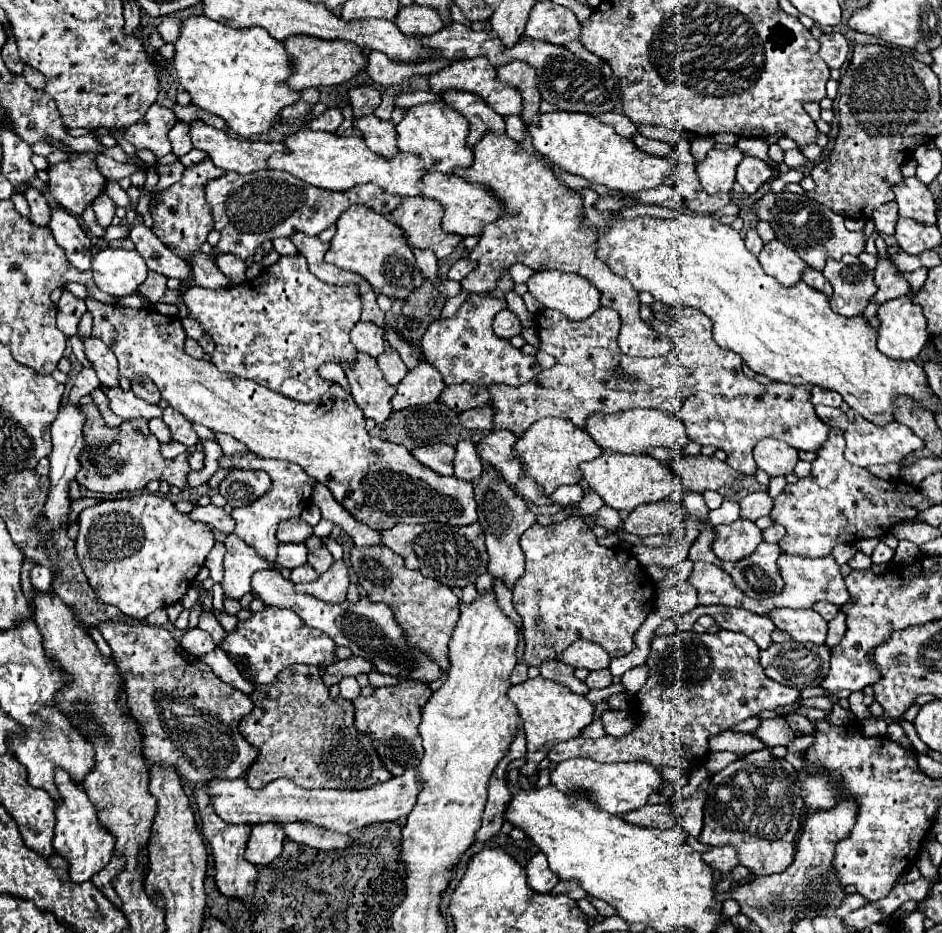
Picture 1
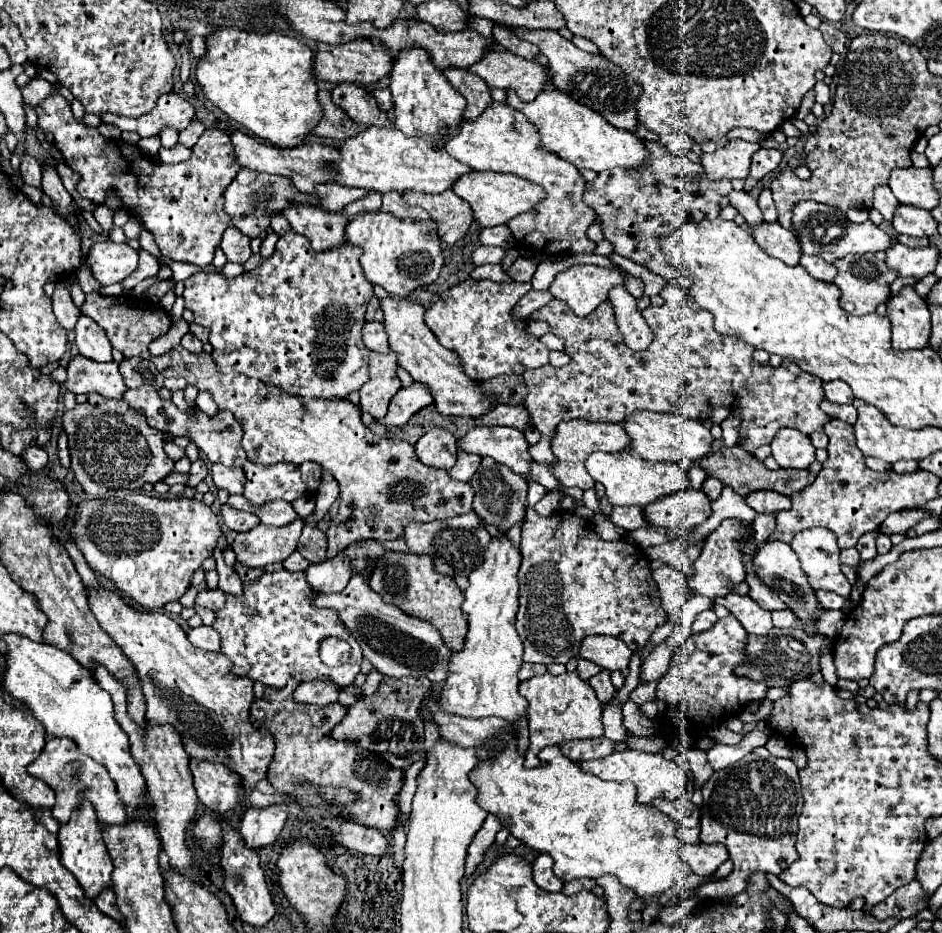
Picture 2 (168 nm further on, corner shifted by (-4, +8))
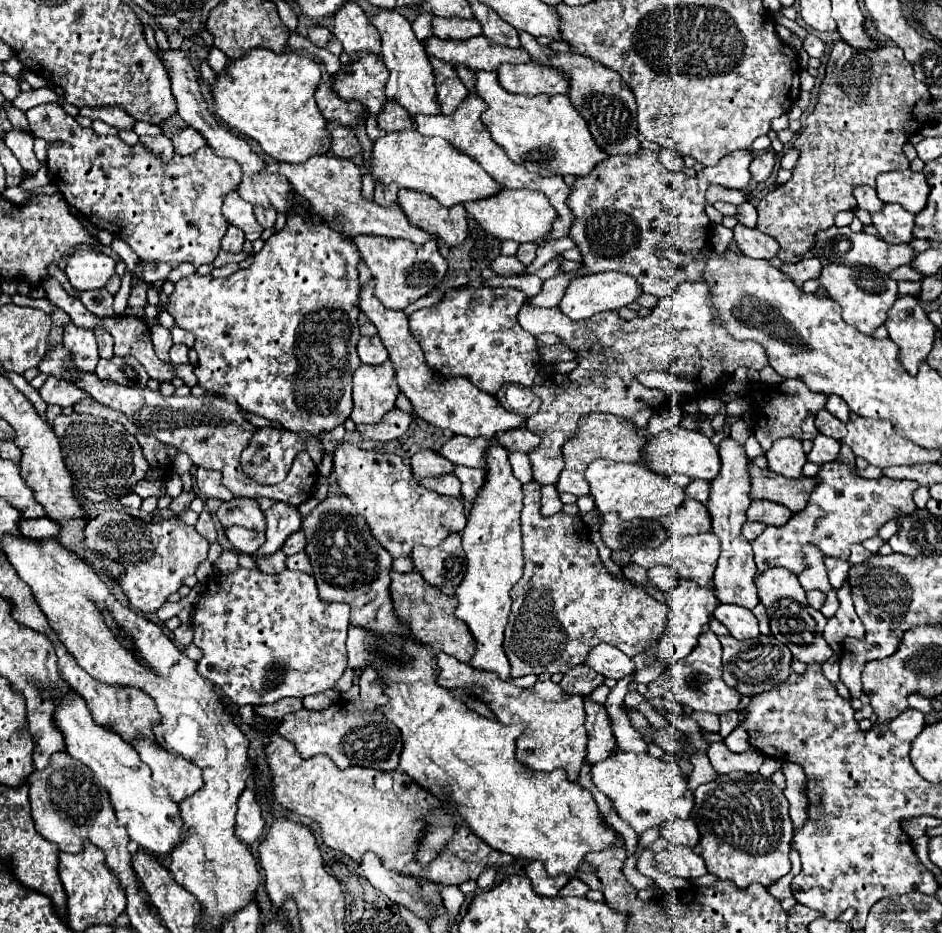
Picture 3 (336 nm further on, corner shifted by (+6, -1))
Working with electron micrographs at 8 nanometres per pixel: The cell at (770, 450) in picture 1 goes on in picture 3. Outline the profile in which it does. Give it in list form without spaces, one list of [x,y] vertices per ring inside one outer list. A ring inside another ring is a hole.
[[[781,438],[773,442],[771,450],[765,452],[765,458],[769,460],[769,470],[785,478],[801,476],[801,470],[807,462],[807,456],[801,448],[801,440],[797,438]]]

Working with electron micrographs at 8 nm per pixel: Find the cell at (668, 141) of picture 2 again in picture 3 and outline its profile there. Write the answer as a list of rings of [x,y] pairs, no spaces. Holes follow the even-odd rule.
[[[663,148],[663,150],[659,152],[659,162],[663,164],[665,170],[671,170],[671,172],[679,172],[679,170],[685,168],[683,156],[677,154],[675,150],[667,150],[667,148]]]

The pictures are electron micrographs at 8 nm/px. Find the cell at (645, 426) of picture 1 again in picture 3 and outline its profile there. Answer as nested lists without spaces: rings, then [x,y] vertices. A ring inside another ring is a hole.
[[[675,426],[671,430],[665,430],[665,432],[649,438],[649,442],[645,446],[645,464],[653,472],[661,472],[665,476],[679,472],[679,474],[689,476],[691,480],[699,478],[699,480],[707,480],[707,482],[711,482],[721,470],[717,446],[707,436],[703,436],[701,432],[687,430],[683,426]]]

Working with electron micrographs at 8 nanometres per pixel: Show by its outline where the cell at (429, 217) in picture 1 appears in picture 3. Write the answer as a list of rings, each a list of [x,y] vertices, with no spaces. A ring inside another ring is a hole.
[[[399,190],[399,206],[409,222],[429,234],[439,236],[447,246],[457,246],[467,236],[467,212],[463,204],[445,208],[425,192]]]

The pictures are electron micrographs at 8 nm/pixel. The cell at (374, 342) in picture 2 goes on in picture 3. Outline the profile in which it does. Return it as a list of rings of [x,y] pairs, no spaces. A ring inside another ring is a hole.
[[[361,336],[359,344],[357,344],[357,354],[363,364],[371,364],[371,366],[383,364],[387,360],[387,350],[379,336],[371,336],[371,338]]]

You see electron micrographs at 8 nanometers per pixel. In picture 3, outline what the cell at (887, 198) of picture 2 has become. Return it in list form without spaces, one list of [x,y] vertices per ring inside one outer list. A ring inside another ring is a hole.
[[[855,186],[853,196],[857,200],[857,206],[871,212],[871,214],[881,210],[881,206],[883,206],[883,202],[877,198],[877,194],[875,194],[875,190],[871,186]]]

